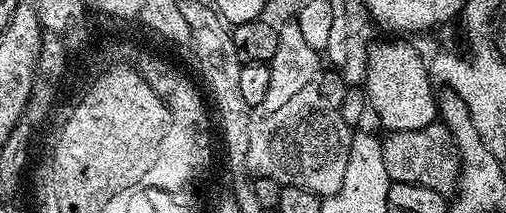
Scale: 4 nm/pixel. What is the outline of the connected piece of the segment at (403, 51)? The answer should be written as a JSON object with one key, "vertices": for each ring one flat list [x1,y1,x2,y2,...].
{"vertices":[[405,39,385,41,368,48,367,72,363,89,368,104,381,119,384,130,410,132,411,129,423,129,436,122,439,105,431,85,433,79,428,62]]}

